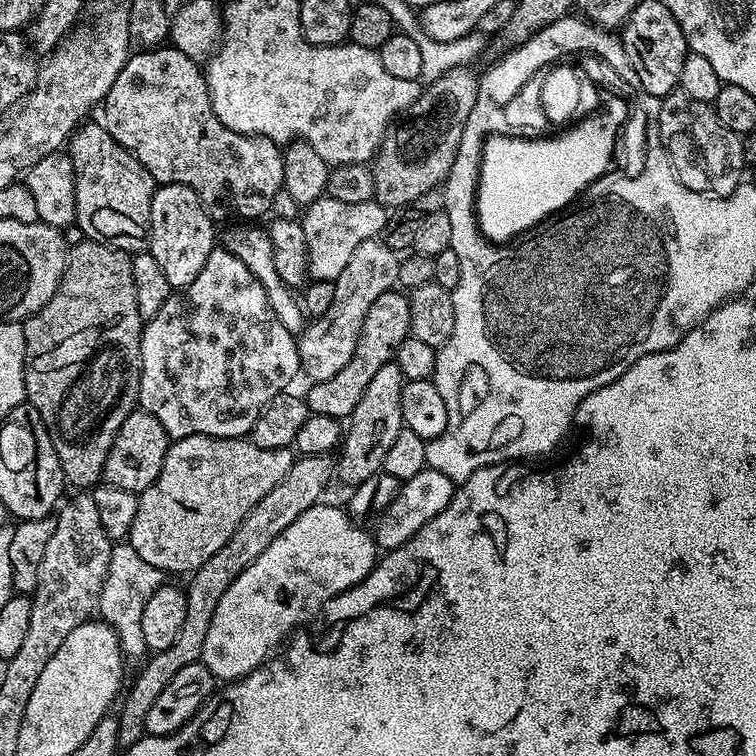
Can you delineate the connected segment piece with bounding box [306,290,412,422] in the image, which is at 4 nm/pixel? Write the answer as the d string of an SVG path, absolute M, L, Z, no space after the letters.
M393 290L380 295L374 306L366 314L366 322L362 322L362 334L358 334L358 346L354 346L354 354L334 378L326 378L309 383L306 391L309 413L313 416L326 414L326 418L334 418L341 422L351 417L354 406L366 394L366 386L374 379L374 374L382 370L382 366L393 363L398 346L402 346L410 336L410 302L403 291Z

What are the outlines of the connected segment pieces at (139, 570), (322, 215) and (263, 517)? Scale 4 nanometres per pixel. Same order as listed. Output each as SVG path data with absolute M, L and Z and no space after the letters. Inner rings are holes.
M127 542L113 545L107 570L106 582L103 584L103 592L97 604L99 615L117 634L123 657L129 661L130 659L141 661L148 654L143 641L142 612L151 594L164 583L165 573L143 561L138 552Z
M325 194L317 198L313 204L307 205L299 221L306 234L309 281L336 281L342 270L346 270L350 258L354 258L354 250L358 250L362 242L377 239L384 231L389 217L389 209L376 203L375 199L351 204L338 202L338 198L330 198Z
M314 454L293 459L286 478L282 478L282 482L278 482L278 486L274 486L274 490L270 490L270 494L266 494L266 498L262 498L262 502L258 502L258 506L254 506L246 518L242 518L238 530L230 534L230 542L226 542L226 546L222 546L214 558L206 558L199 570L187 577L186 619L182 621L182 631L178 638L174 638L174 646L151 653L150 658L143 661L144 669L137 674L116 716L121 745L133 744L145 736L146 713L158 699L158 694L162 694L166 682L170 682L170 678L174 678L182 666L190 666L200 660L202 646L206 646L206 630L210 630L210 618L214 618L214 610L218 610L218 598L226 594L230 582L234 582L234 578L238 578L238 574L242 574L242 570L246 570L246 566L250 566L250 562L254 562L254 558L258 558L258 554L262 554L262 550L266 550L266 546L270 546L270 542L274 542L274 538L278 538L278 534L282 534L282 530L294 522L294 518L321 503L323 496L320 495L327 490L328 483L334 480L337 472L337 461L331 455Z

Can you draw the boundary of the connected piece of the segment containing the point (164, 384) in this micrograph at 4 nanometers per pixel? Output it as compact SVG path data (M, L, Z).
M222 246L213 248L210 258L206 258L206 266L202 266L198 278L194 278L194 282L190 282L190 286L186 286L183 290L173 291L172 296L166 298L166 306L162 306L162 310L158 310L158 314L154 314L142 328L138 404L143 411L154 414L154 418L158 418L158 422L162 422L162 430L166 430L166 434L172 440L181 440L187 436L247 437L258 418L260 409L266 406L266 402L270 402L270 398L285 391L291 385L288 383L295 376L300 375L300 346L297 337L290 330L286 330L286 326L282 326L282 322L274 314L274 310L266 298L266 290L262 290L262 282L258 282L258 278L254 278L254 274L250 274L250 270L246 270L246 265L240 259L234 258L234 254L230 254Z

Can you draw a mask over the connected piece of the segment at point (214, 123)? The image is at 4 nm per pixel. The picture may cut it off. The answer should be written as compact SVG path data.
M157 46L136 51L129 55L126 66L122 66L122 74L118 74L118 78L114 78L114 86L110 86L110 90L102 102L102 109L104 108L102 123L105 130L114 138L114 142L121 144L127 152L133 152L138 158L138 162L142 162L142 166L146 170L150 170L150 174L156 179L157 185L185 184L190 186L190 190L194 190L200 195L200 201L204 203L205 208L211 210L217 217L219 217L218 215L236 216L232 218L239 218L241 221L248 222L253 218L260 218L256 216L262 215L263 212L264 214L267 213L274 194L278 193L284 186L284 153L281 145L274 143L273 140L265 136L243 136L226 126L222 126L222 122L218 122L218 118L212 109L210 94L208 93L208 82L201 65L195 60L186 58L186 54L182 54L182 50L171 46Z

